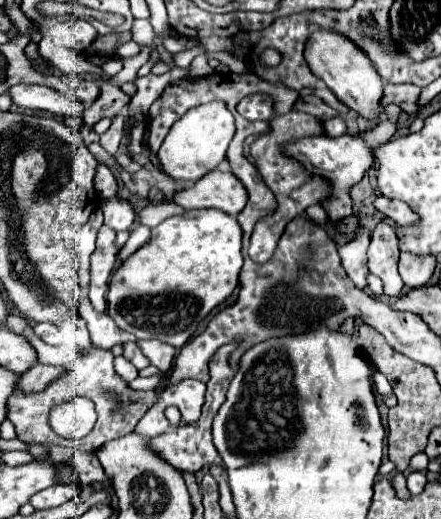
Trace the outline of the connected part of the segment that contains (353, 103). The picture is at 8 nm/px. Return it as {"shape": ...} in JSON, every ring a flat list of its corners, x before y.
{"shape":[[315,32,305,50,305,60,309,60,311,72,321,78,327,88,351,110,355,110,361,118,379,122,385,106,381,104,381,94,383,94,383,82,381,76,377,74,373,62,345,36,339,36,335,32]]}

